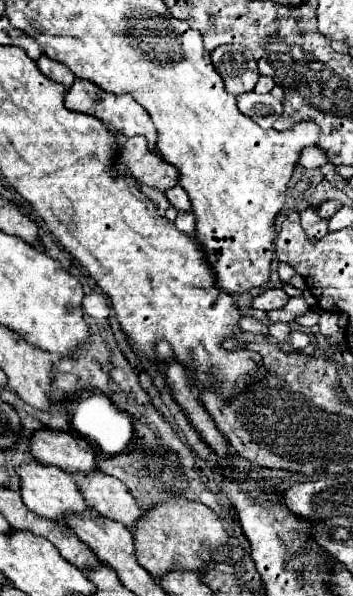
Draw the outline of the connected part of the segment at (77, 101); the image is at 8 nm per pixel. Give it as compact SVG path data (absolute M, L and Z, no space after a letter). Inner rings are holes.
M75 79L75 85L71 87L71 91L67 91L65 97L65 107L71 111L79 111L79 113L87 113L97 117L99 121L103 121L105 125L109 125L111 129L115 129L117 133L123 133L125 137L135 137L135 135L143 135L147 139L149 151L157 153L155 149L155 141L157 141L157 131L155 125L149 117L149 113L131 97L131 95L111 95L105 93L103 89L99 89L95 83L91 81L79 81Z

